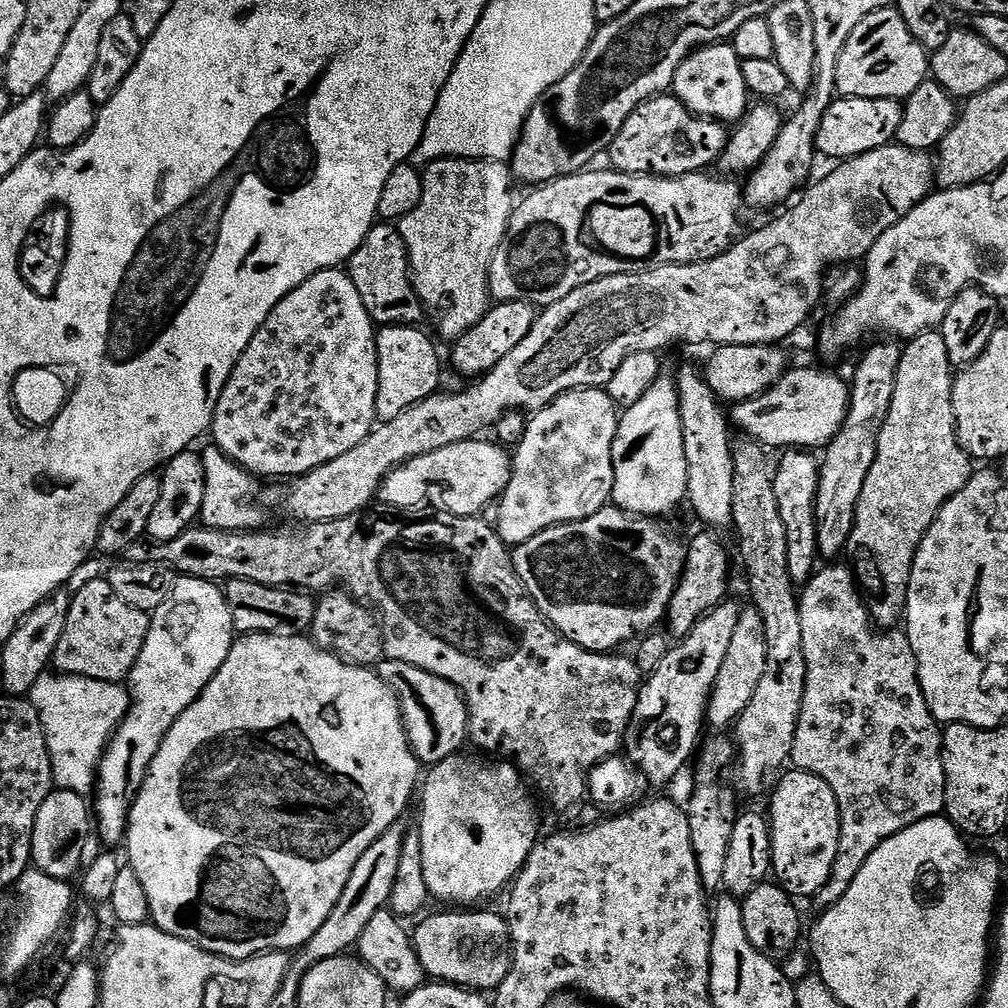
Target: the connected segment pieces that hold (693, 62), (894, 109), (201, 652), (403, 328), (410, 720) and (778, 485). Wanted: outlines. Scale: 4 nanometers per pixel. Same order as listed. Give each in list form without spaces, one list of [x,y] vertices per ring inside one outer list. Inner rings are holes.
[[[728,42],[697,48],[678,66],[678,74],[674,74],[670,89],[671,95],[677,96],[696,116],[705,116],[707,120],[717,122],[739,122],[750,107],[750,93],[746,78],[742,78],[740,61],[740,55]]]
[[[840,96],[833,100],[822,118],[822,126],[818,126],[816,135],[816,151],[821,157],[829,156],[832,162],[843,162],[866,154],[870,150],[878,150],[882,146],[893,143],[898,134],[898,126],[902,126],[903,103],[890,98],[854,98],[853,96]]]
[[[180,576],[174,590],[170,590],[170,598],[166,598],[166,602],[162,602],[162,606],[158,606],[158,610],[151,613],[146,646],[142,646],[142,654],[126,681],[130,689],[128,712],[112,735],[112,741],[108,743],[108,749],[100,760],[100,771],[94,789],[94,820],[98,825],[98,836],[100,832],[101,838],[108,843],[105,845],[116,846],[112,844],[125,843],[130,810],[144,784],[148,767],[154,762],[154,754],[158,754],[170,726],[174,726],[180,715],[200,697],[202,690],[206,690],[214,674],[218,674],[222,662],[226,662],[230,654],[232,643],[237,638],[238,633],[234,626],[234,618],[230,614],[225,589],[219,583],[210,580]]]
[[[389,324],[376,333],[378,350],[378,398],[376,418],[381,424],[398,418],[402,410],[410,410],[418,402],[436,395],[440,384],[440,356],[436,344],[423,332],[423,327],[411,324]]]
[[[383,659],[378,665],[380,677],[387,682],[396,692],[396,696],[400,699],[400,711],[404,714],[405,725],[410,726],[410,736],[414,741],[416,750],[416,758],[421,765],[431,766],[442,762],[446,758],[457,755],[461,751],[460,748],[469,739],[468,735],[468,704],[464,701],[464,694],[457,690],[454,685],[446,680],[446,678],[438,678],[434,674],[430,674],[426,670],[418,670],[418,666],[410,666],[406,662],[398,662],[397,660]],[[424,716],[432,725],[424,728]]]
[[[788,450],[774,468],[774,498],[778,498],[778,511],[782,513],[782,523],[786,526],[786,562],[792,583],[803,586],[817,571],[818,526],[816,525],[816,495],[820,465],[817,457],[808,450]]]

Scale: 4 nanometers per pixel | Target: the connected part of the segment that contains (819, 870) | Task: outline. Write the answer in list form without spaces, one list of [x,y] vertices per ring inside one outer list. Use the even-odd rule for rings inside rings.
[[[791,771],[779,777],[781,780],[772,792],[772,872],[793,898],[815,898],[826,886],[834,870],[834,858],[838,858],[838,798],[834,798],[834,790],[822,778],[809,772]]]

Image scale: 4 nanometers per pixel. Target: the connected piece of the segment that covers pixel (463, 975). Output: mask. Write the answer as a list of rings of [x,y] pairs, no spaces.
[[[448,910],[437,916],[425,915],[419,921],[416,932],[411,933],[412,946],[418,954],[418,962],[422,962],[425,977],[436,982],[455,984],[457,988],[469,990],[495,990],[510,974],[512,969],[512,935],[508,929],[507,919],[496,912],[476,912],[480,910]]]

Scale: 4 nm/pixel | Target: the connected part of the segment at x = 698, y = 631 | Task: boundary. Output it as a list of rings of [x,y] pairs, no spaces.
[[[732,598],[725,599],[723,604],[719,604],[713,612],[708,612],[698,621],[688,636],[673,643],[670,654],[666,654],[663,662],[658,662],[658,670],[650,673],[641,683],[638,702],[634,706],[628,733],[624,736],[623,747],[626,749],[627,759],[638,766],[640,776],[647,783],[648,780],[652,784],[670,783],[687,766],[688,759],[697,755],[698,745],[701,743],[700,731],[706,728],[708,699],[716,689],[718,674],[722,674],[726,654],[730,654],[730,642],[734,638],[734,630],[738,630],[741,611],[741,605],[736,605]]]

